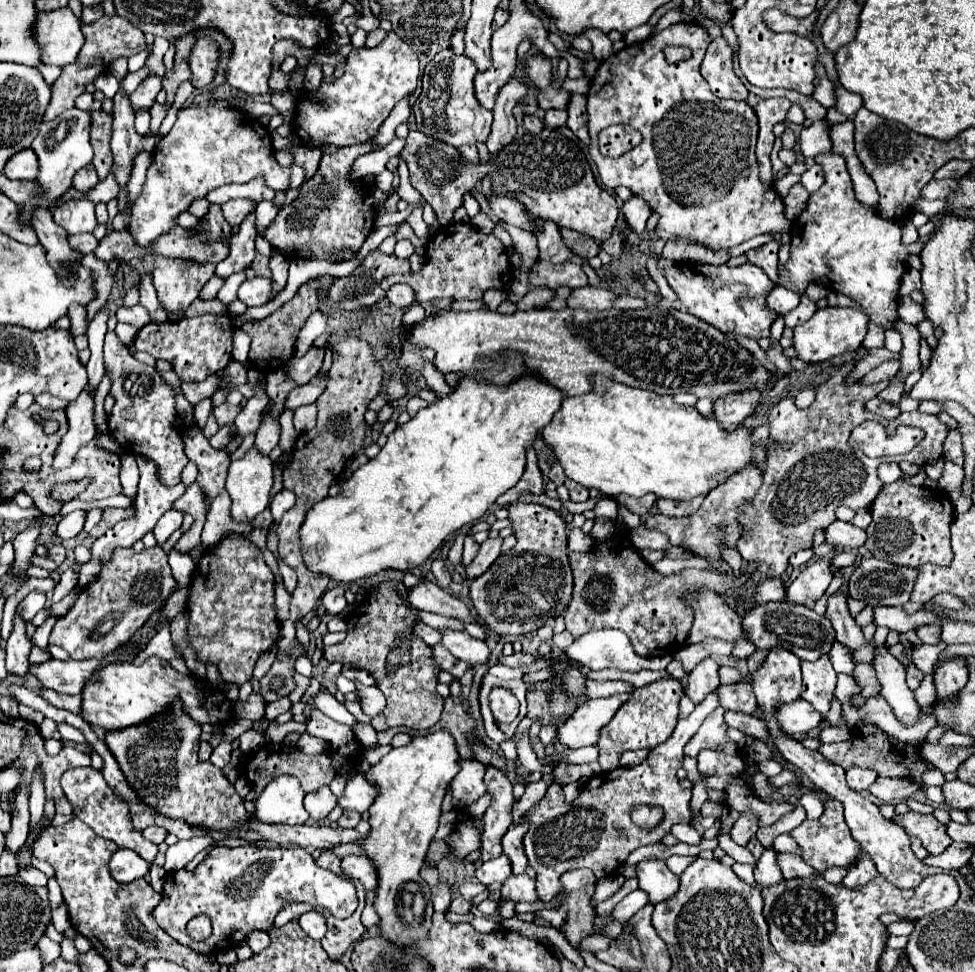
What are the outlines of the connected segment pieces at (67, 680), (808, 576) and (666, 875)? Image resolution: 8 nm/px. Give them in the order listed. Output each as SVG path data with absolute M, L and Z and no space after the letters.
M105 657L83 659L83 661L49 659L39 665L29 665L29 673L35 675L49 689L55 689L59 693L77 695L85 683L85 679L89 679L93 669L97 669L103 661L105 661Z
M825 559L811 561L799 573L799 577L787 587L787 603L789 605L813 605L825 595L831 579L833 579L833 573L829 571L829 563Z
M645 859L637 863L639 887L649 893L649 901L661 903L679 889L679 877L673 875L663 859Z

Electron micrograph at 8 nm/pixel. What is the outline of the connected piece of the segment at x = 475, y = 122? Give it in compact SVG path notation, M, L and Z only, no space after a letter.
M453 47L443 49L439 55L433 57L433 61L427 63L423 75L423 91L415 101L415 115L421 133L427 133L427 137L435 137L451 147L477 145L487 141L491 133L493 115L491 111L483 109L475 99L473 93L475 73L477 73L475 63L465 53L457 55Z

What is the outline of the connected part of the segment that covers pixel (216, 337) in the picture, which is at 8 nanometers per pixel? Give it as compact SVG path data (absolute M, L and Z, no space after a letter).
M201 315L177 323L149 323L137 333L133 345L137 351L147 351L155 359L169 361L181 381L205 381L211 373L223 369L231 361L231 337L233 323L229 317Z

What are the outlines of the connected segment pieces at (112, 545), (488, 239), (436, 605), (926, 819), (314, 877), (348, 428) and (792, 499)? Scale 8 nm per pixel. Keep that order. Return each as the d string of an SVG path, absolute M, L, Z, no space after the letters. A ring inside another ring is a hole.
M135 455L135 459L141 471L141 481L139 481L139 491L137 491L137 497L135 497L135 515L131 519L125 519L125 521L119 521L115 527L111 527L105 535L101 535L93 547L91 547L91 557L101 561L101 565L105 565L107 561L111 561L111 553L115 553L115 549L119 547L133 547L135 541L143 539L149 531L153 531L155 523L161 519L161 515L165 511L171 509L173 501L185 491L185 485L179 483L175 487L167 487L159 481L159 473L157 467L153 461L142 455Z
M451 223L445 227L439 227L437 233L427 243L427 255L425 265L419 273L406 275L393 274L383 279L381 287L387 291L396 283L407 283L415 291L416 302L424 304L435 297L441 299L481 299L481 295L491 287L501 287L501 273L503 273L503 285L509 285L509 257L505 245L495 239L493 235L485 235L479 229L475 229L469 223Z
M425 577L421 579L419 585L409 587L409 603L423 611L433 611L433 613L455 617L455 619L469 621L469 623L475 621L469 613L469 607L461 599L453 597L447 589L441 589L439 585L435 585L433 581Z
M907 811L905 815L895 815L891 821L905 827L907 835L913 835L919 841L923 841L925 849L931 855L939 855L951 845L951 837L947 835L945 825L939 823L933 815L921 815L915 811Z
M215 847L193 871L167 873L163 885L163 899L153 915L159 927L175 941L193 941L185 927L197 915L207 915L213 925L213 935L205 941L193 941L191 949L197 953L211 953L225 949L229 943L243 941L253 931L269 931L277 913L289 903L311 903L333 913L337 919L353 915L357 909L357 895L351 881L315 865L311 855L301 847L289 849L257 849L245 847Z
M347 335L345 339L341 339L339 343L335 343L333 347L333 365L329 371L329 383L327 389L323 391L323 395L319 397L317 405L317 425L299 435L295 445L293 445L293 453L291 453L291 461L283 471L283 483L285 489L293 491L297 501L295 505L281 517L279 527L277 527L277 537L279 537L279 545L277 545L277 555L291 567L295 569L299 583L293 591L293 601L291 601L291 615L287 621L281 623L281 639L277 643L279 651L287 651L289 659L285 661L275 661L273 667L269 669L269 673L260 680L261 695L266 703L271 703L283 696L288 696L295 687L293 681L293 665L295 659L303 653L301 647L291 649L291 643L297 639L295 637L295 619L307 615L309 611L315 609L319 597L325 593L327 585L329 585L329 577L315 577L307 565L303 565L303 557L301 557L301 549L299 549L299 525L303 525L307 511L323 501L327 497L327 491L331 487L331 483L335 481L335 477L341 475L341 471L345 469L345 463L355 455L363 451L363 441L369 433L369 425L365 423L365 411L369 409L369 403L373 401L373 397L377 397L381 393L383 387L383 369L379 365L379 361L373 355L373 349L367 341L357 339L353 335ZM275 677L284 679L282 688L278 691L272 691L270 683Z
M849 361L843 365L843 369L839 373L835 373L827 383L817 387L817 399L811 403L811 407L807 409L797 409L793 399L781 399L769 413L769 425L771 425L771 433L769 439L773 441L791 441L793 447L789 451L783 449L771 449L771 455L767 457L767 467L763 471L763 485L759 489L759 493L755 495L753 503L743 507L741 513L741 521L743 521L743 537L737 541L737 549L743 557L743 561L747 563L755 563L755 571L757 573L769 573L769 577L783 577L785 569L787 569L787 559L803 549L811 549L813 543L813 535L817 529L825 529L827 525L831 525L831 521L835 521L835 511L837 507L845 505L851 507L853 511L865 509L873 503L873 499L877 497L877 493L881 491L881 481L877 475L877 467L883 461L911 461L917 465L925 465L931 463L935 459L939 459L943 455L943 443L947 439L947 425L937 417L937 415L925 415L921 411L913 411L913 413L901 413L897 417L897 421L907 421L907 425L913 427L921 427L925 431L923 441L911 449L905 455L899 457L881 457L881 459L869 459L865 453L855 453L849 445L849 433L855 427L861 425L863 421L875 419L875 421L885 421L883 417L871 413L865 409L867 401L873 399L881 389L885 389L887 383L875 383L869 387L863 387L861 383L855 383L853 387L845 387L843 379L845 375L853 369L855 361Z

